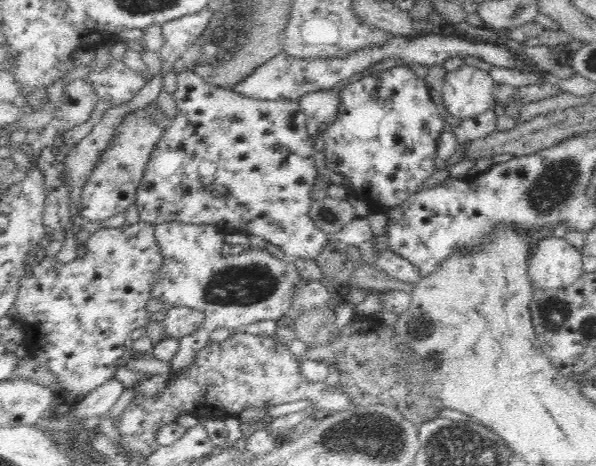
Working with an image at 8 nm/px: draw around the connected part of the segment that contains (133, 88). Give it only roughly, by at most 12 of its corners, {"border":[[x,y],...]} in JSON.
{"border":[[116,59],[90,72],[100,100],[110,108],[130,102],[149,82]]}

